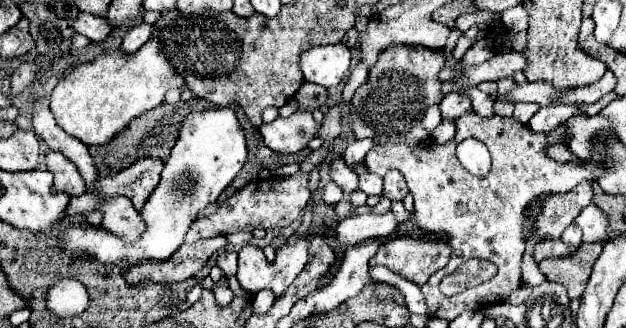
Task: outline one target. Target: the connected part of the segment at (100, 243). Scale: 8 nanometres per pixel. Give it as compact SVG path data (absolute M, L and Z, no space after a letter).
M232 106L192 112L186 116L180 138L172 148L168 162L164 164L160 184L150 194L144 208L138 212L146 224L146 232L140 236L140 240L126 246L122 238L116 238L116 234L106 232L102 226L84 226L72 222L58 232L60 248L72 256L88 256L104 266L120 268L124 272L144 262L164 262L172 258L176 250L180 250L180 246L186 242L186 232L196 220L198 212L218 200L218 196L242 170L244 162L246 138Z

